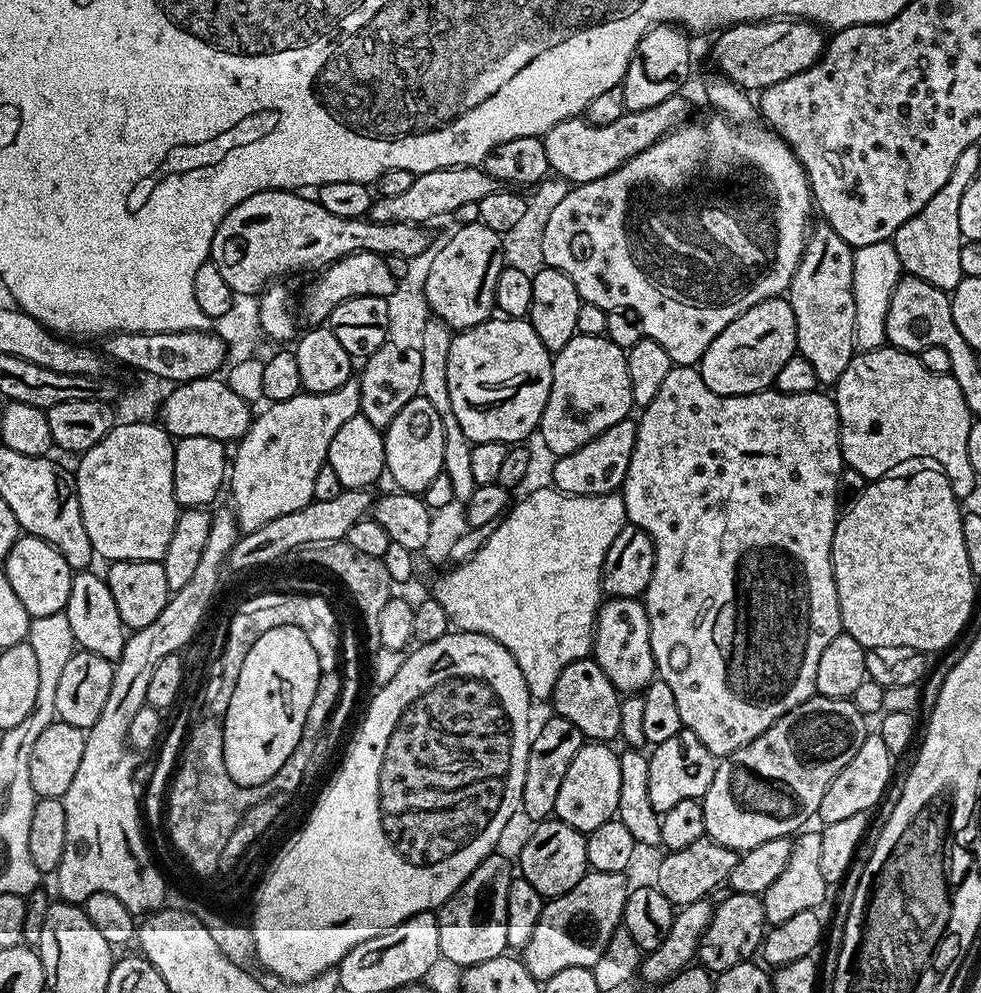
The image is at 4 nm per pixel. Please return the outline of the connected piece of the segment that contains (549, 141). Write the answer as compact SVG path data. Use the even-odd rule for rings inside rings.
M677 94L666 98L666 102L658 102L658 106L650 106L650 110L625 112L618 122L609 122L606 126L594 126L586 118L573 118L558 122L552 129L544 133L542 139L546 146L548 167L557 172L569 185L594 182L622 166L630 158L642 154L660 137L667 136L677 126L689 119L688 104L683 95Z

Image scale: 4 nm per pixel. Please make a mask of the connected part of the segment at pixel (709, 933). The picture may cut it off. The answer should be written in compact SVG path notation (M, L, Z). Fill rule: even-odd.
M732 892L719 905L713 907L712 917L702 934L696 948L699 967L707 968L709 973L719 974L738 966L744 960L752 960L761 951L766 935L764 902L760 896Z

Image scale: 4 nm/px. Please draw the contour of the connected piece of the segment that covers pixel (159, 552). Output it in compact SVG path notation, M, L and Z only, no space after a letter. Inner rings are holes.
M147 422L136 425L118 425L98 442L98 446L90 446L80 456L80 465L75 470L76 489L78 490L78 502L82 510L82 526L86 526L86 534L90 537L93 553L97 557L105 556L105 561L113 560L159 560L163 561L166 554L166 546L170 542L170 534L174 534L178 505L174 494L174 450L176 449L173 437L168 435L167 430L159 423Z

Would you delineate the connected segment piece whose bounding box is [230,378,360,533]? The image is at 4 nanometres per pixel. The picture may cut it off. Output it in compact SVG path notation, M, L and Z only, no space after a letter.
M348 380L338 390L326 394L316 394L301 390L294 398L273 400L267 405L264 413L253 419L249 430L239 439L238 456L230 461L230 488L232 484L231 507L236 514L236 525L241 533L253 532L274 518L282 518L282 514L294 514L294 510L302 510L313 500L314 478L318 470L328 459L330 442L334 434L350 418L360 415L360 381Z

